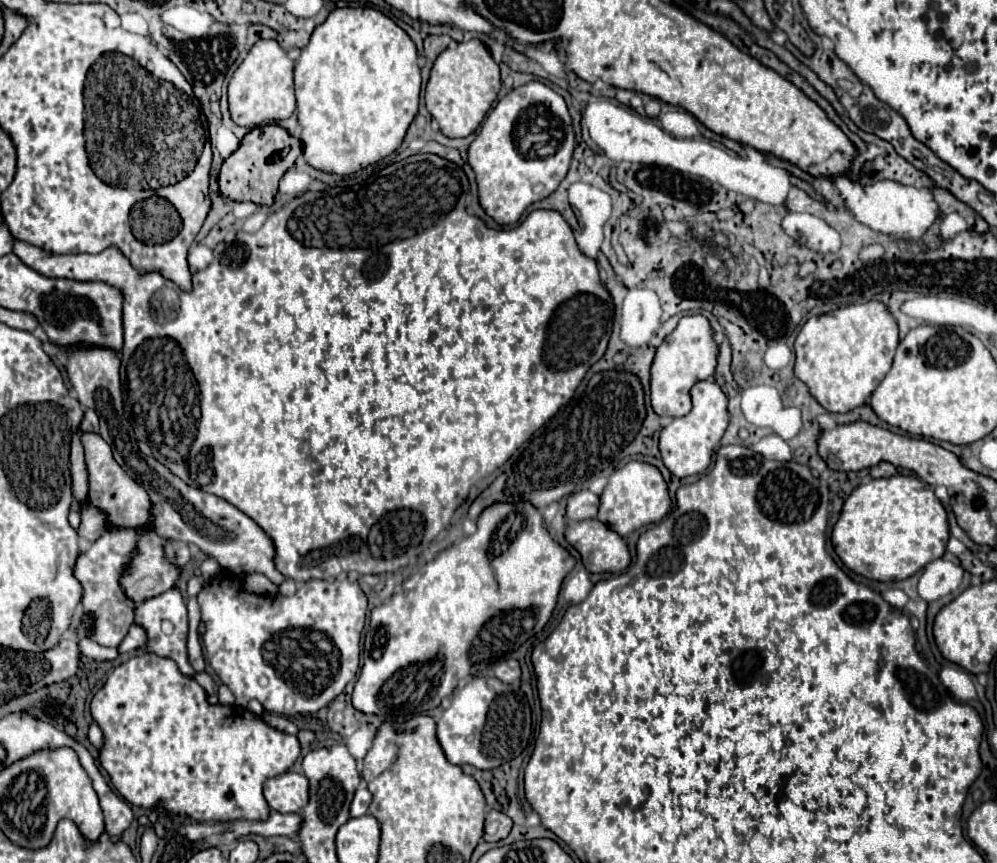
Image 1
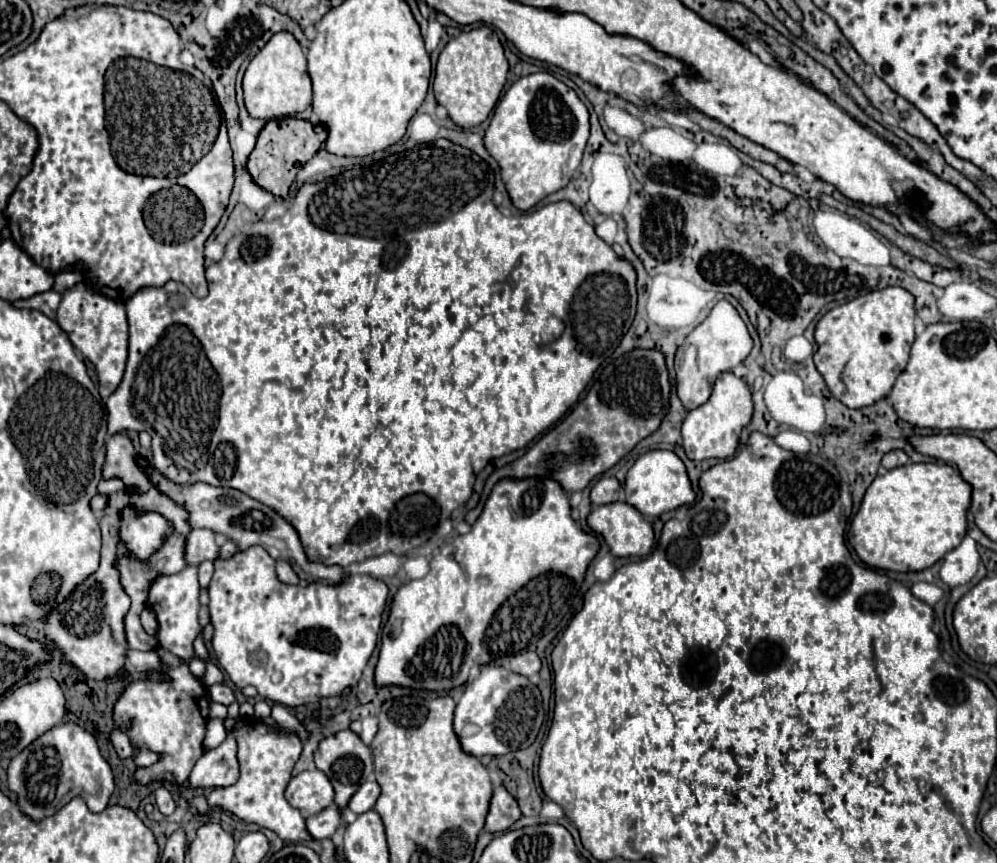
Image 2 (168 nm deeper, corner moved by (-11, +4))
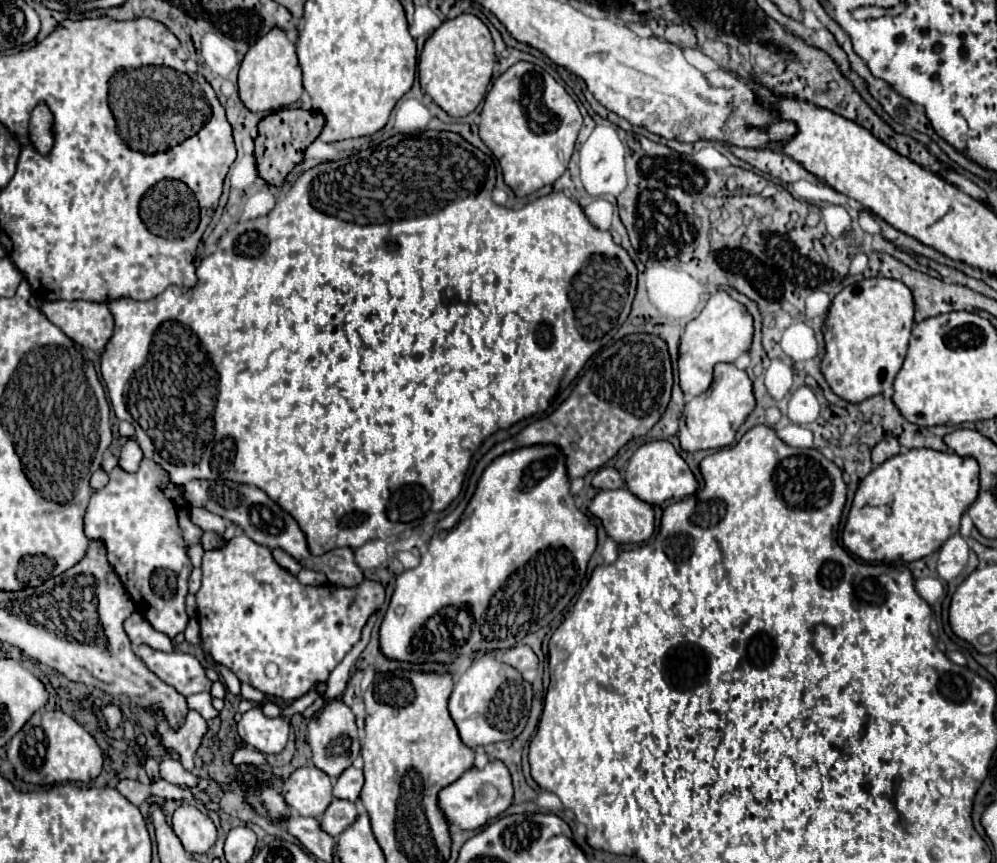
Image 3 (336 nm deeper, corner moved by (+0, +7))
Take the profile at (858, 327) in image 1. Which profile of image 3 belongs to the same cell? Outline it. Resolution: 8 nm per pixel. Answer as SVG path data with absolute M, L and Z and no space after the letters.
M870 278L870 280L862 280L854 286L848 286L840 294L836 294L832 300L832 306L828 310L828 316L822 324L826 352L824 352L824 358L820 362L820 372L824 374L832 392L846 402L858 404L864 398L882 394L884 390L892 388L894 376L902 368L902 362L906 356L912 318L914 318L912 292L900 280Z

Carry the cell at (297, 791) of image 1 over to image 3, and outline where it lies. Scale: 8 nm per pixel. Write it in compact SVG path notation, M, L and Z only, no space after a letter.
M314 766L298 768L282 786L284 802L300 816L320 818L332 802L330 778Z

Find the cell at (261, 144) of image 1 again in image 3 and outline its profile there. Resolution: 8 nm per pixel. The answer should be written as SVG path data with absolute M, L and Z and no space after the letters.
M278 110L272 112L270 116L262 118L258 124L258 136L254 140L254 160L256 160L256 168L260 178L270 184L270 186L278 186L286 174L302 162L302 152L306 150L308 144L312 144L320 130L324 126L324 116L316 110Z

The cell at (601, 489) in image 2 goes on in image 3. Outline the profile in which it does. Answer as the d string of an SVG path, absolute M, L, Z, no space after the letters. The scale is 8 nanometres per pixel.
M604 466L600 468L594 478L592 478L592 486L596 490L610 490L610 488L622 488L624 486L624 478L618 470L610 468L610 466Z

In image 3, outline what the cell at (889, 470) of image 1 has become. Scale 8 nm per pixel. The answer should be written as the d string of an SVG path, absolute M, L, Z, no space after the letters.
M888 436L888 438L884 438L882 442L878 442L874 446L874 450L872 450L872 462L874 462L874 466L880 466L882 462L886 462L892 456L896 456L898 452L900 452L900 444L896 442L896 438Z

